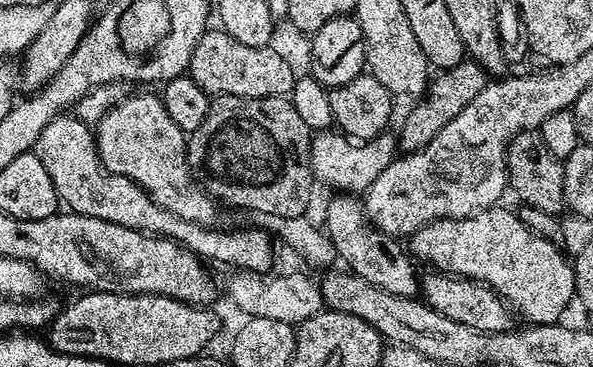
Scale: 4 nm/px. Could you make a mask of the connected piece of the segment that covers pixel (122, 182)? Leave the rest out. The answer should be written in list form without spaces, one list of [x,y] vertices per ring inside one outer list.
[[[72,114],[56,117],[42,130],[34,147],[34,153],[46,168],[54,183],[57,199],[71,213],[93,216],[94,219],[122,227],[138,230],[149,236],[169,238],[184,246],[198,258],[206,262],[226,264],[234,270],[248,270],[252,273],[269,273],[272,264],[272,246],[269,233],[260,229],[245,228],[232,232],[222,232],[220,228],[204,227],[168,212],[140,186],[128,177],[102,172],[96,152],[93,129]]]

